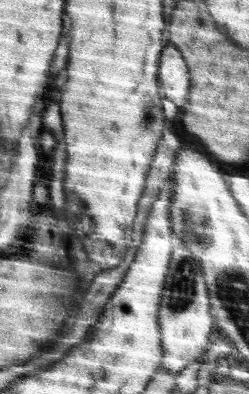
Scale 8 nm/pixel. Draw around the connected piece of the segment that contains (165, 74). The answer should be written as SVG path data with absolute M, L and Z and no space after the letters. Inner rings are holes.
M167 44L167 52L163 52L163 68L159 68L159 80L163 80L163 96L173 100L177 106L187 102L189 92L189 72L181 58L181 52Z

